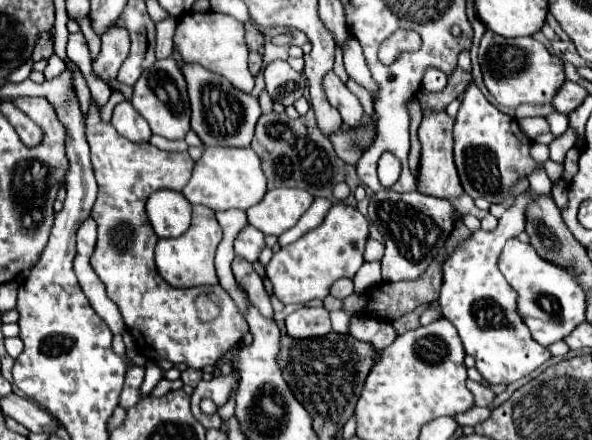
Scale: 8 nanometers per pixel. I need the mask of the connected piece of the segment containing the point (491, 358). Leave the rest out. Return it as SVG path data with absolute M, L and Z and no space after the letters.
M538 165L536 175L530 175L528 181L530 187L514 199L512 207L506 209L506 213L498 221L498 227L492 233L482 229L472 233L470 239L464 241L456 249L456 253L452 253L444 261L444 285L438 299L442 307L442 317L446 317L458 329L466 353L476 357L476 369L492 385L508 385L512 381L518 381L550 359L546 347L536 343L528 327L518 319L514 289L506 283L504 275L496 265L506 239L518 237L526 229L528 205L542 195L550 195L552 181L544 173L542 165Z

